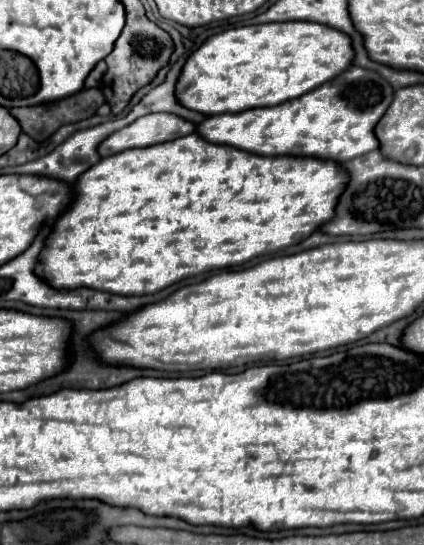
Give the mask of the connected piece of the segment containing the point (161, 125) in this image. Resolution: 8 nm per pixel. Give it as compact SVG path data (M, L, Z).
M148 114L148 116L134 120L126 128L110 134L98 146L98 154L106 158L112 154L130 150L130 148L146 148L146 146L162 144L168 140L186 136L194 132L194 128L196 128L194 124L182 118L174 118L172 114Z

